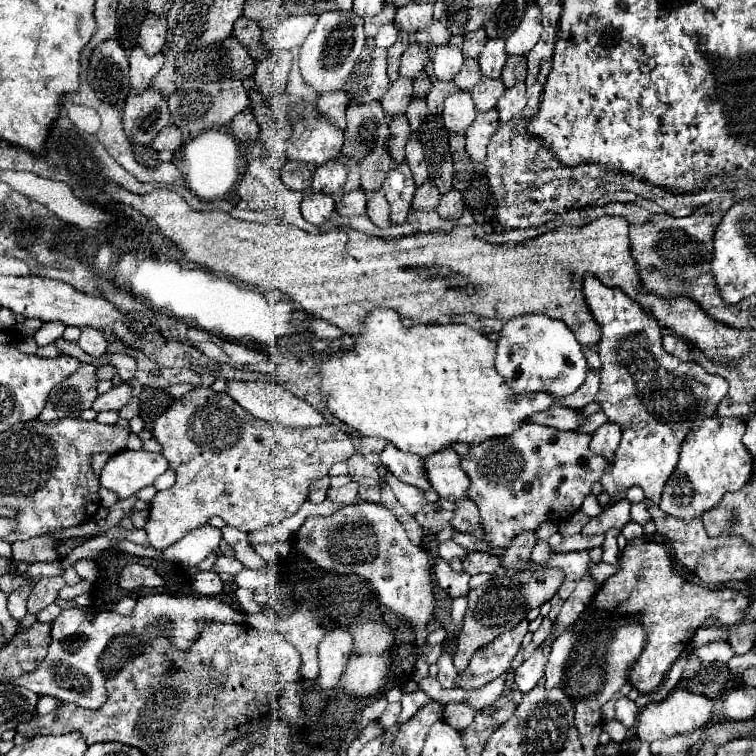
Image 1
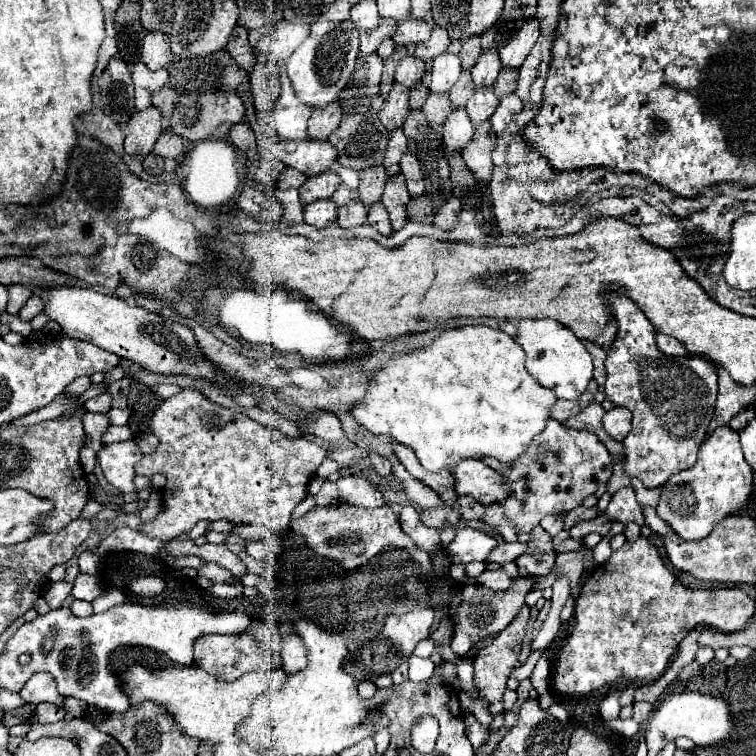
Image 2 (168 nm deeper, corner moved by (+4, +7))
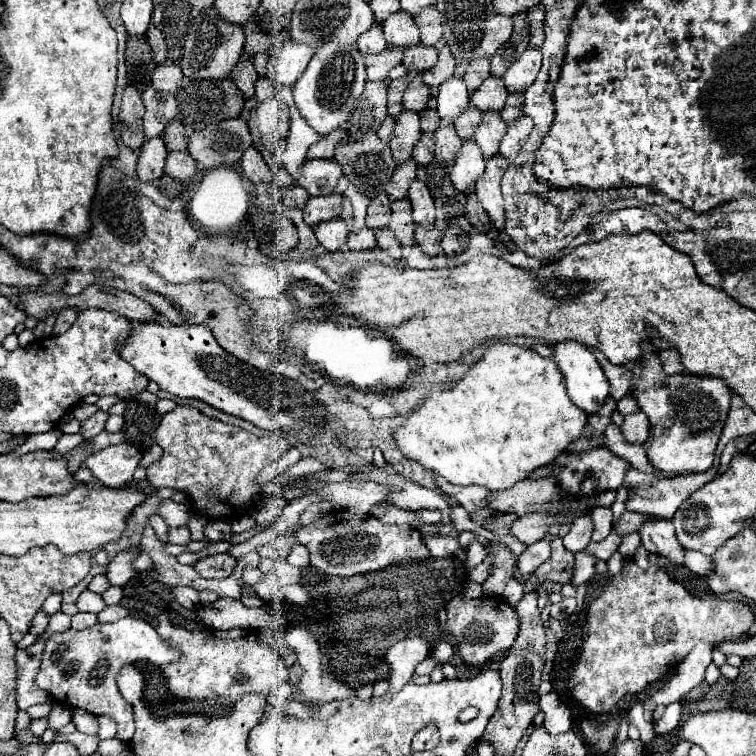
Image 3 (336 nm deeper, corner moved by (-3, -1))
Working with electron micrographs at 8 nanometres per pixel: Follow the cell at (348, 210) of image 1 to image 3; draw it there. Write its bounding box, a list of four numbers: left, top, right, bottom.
[348,228,376,250]

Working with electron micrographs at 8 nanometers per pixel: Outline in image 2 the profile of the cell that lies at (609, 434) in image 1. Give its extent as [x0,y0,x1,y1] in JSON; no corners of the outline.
[603,406,631,442]

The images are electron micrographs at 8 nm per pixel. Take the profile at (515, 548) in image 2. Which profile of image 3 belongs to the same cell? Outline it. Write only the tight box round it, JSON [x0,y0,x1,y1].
[518,538,550,578]

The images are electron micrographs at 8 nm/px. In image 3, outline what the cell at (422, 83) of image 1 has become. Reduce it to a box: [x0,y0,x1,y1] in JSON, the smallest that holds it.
[420,108,440,134]

